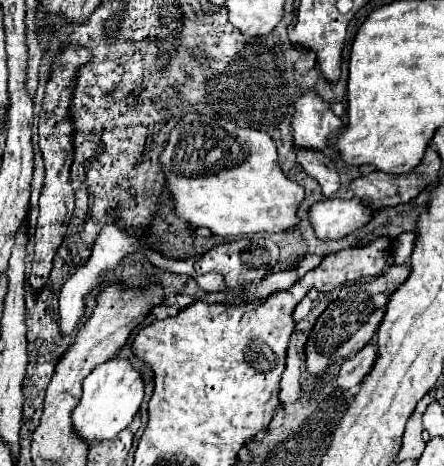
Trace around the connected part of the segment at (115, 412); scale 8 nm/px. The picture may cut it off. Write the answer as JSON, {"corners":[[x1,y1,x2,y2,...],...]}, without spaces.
{"corners":[[112,357,100,365,96,365,94,371,84,379,84,395,72,415,74,429,86,443,112,439,124,427,128,427,132,423,132,417,138,413,142,399,144,399,142,371,134,369,128,359]]}

